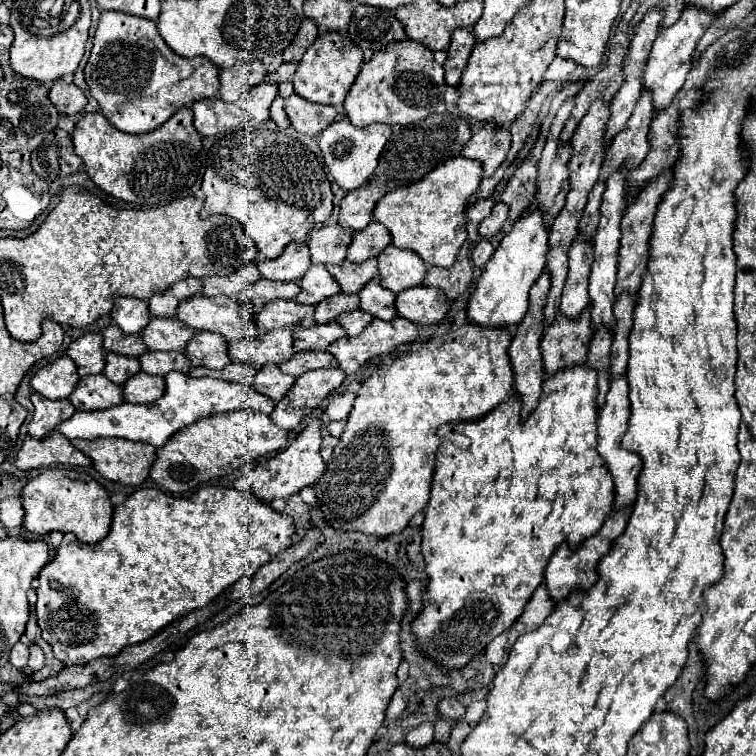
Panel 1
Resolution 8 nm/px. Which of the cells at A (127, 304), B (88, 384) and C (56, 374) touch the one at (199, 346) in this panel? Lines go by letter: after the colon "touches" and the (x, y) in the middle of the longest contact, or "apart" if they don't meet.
A: apart
B: apart
C: apart

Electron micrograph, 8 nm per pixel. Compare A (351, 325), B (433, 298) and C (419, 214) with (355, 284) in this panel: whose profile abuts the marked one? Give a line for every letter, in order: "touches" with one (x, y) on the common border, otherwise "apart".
A: apart
B: apart
C: apart

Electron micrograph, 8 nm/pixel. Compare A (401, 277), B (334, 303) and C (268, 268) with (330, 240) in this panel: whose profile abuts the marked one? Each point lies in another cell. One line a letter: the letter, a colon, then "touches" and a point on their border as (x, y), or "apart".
A: apart
B: apart
C: touches (310, 255)

